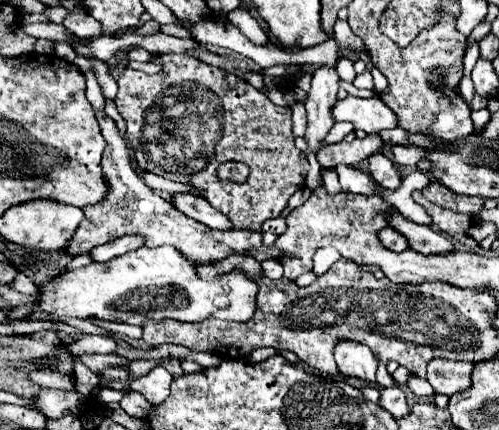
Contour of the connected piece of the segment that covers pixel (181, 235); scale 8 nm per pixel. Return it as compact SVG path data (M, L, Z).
M95 112L95 116L99 120L101 134L107 140L107 148L103 152L101 166L103 166L103 172L105 172L105 178L107 178L111 190L107 192L107 200L103 200L101 204L83 208L85 220L79 224L75 236L71 238L71 242L65 250L69 256L87 254L87 252L91 252L91 248L95 248L99 244L107 244L125 234L143 234L147 238L147 246L171 244L187 260L191 260L195 264L213 264L231 254L247 254L247 256L253 256L257 262L263 262L269 258L279 260L283 256L283 252L275 252L275 246L263 244L261 232L211 230L211 228L195 222L193 218L185 216L183 212L179 212L171 202L163 200L161 196L155 196L153 190L149 186L145 186L145 182L135 174L135 170L131 166L127 142L119 134L115 122L105 112Z

